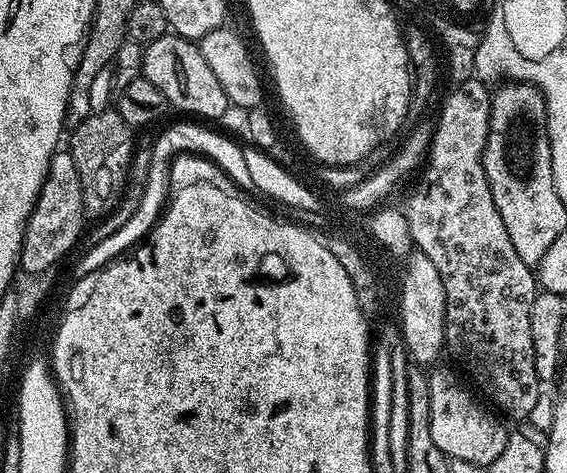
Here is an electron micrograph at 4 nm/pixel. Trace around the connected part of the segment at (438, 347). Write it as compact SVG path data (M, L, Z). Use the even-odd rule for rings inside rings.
M414 253L405 260L404 270L402 273L402 299L398 301L398 313L400 316L400 322L402 325L402 342L404 344L405 350L408 352L410 350L410 355L415 359L415 364L426 365L422 363L434 363L439 362L438 354L443 354L444 348L446 346L446 322L444 321L444 309L446 308L446 298L444 297L444 281L440 281L440 273L436 273L436 265L432 265L432 261L428 261L428 257L424 257L421 253Z

